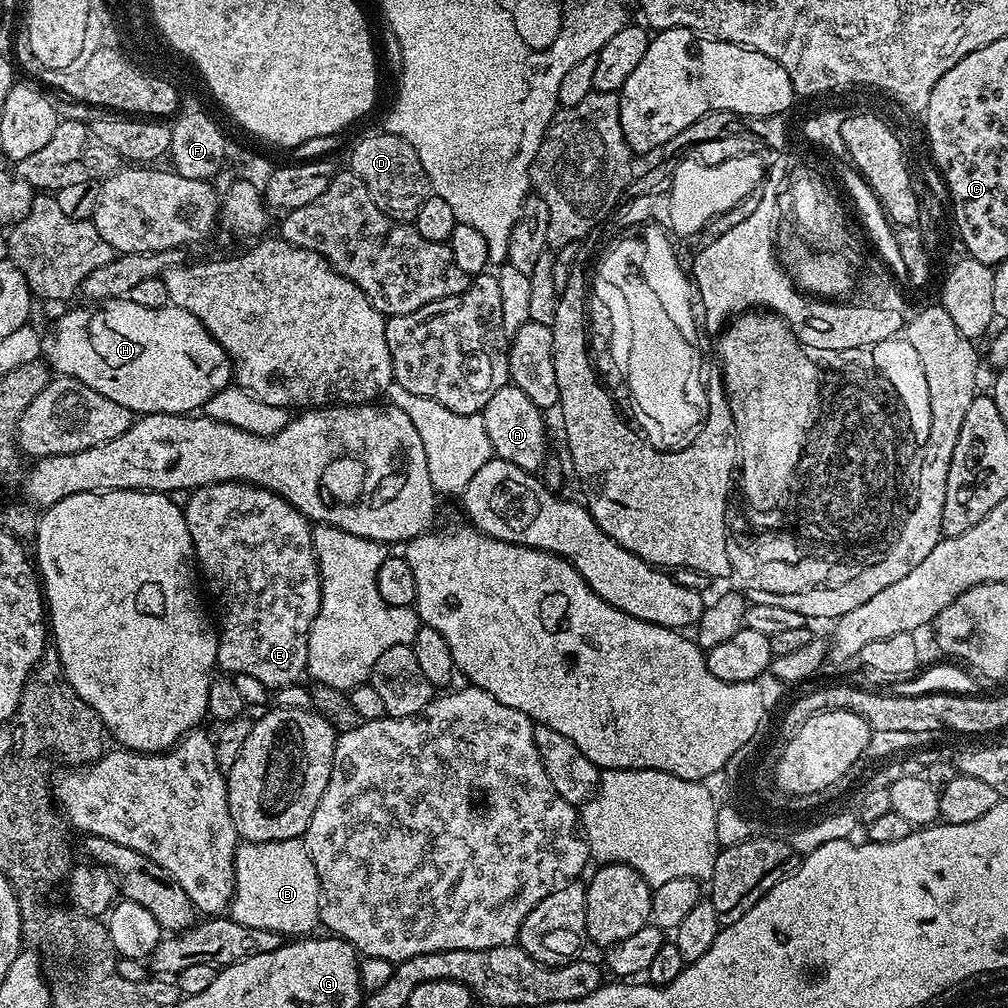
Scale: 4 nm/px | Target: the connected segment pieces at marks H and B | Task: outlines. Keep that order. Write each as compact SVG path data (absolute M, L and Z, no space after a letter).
M126 298L105 300L95 306L84 307L88 308L72 308L69 312L61 314L60 321L52 328L52 333L43 337L42 356L53 373L78 378L86 386L90 386L90 390L98 390L98 394L102 394L102 398L110 398L110 402L118 402L118 406L126 406L126 410L130 410L134 414L161 412L162 414L183 416L203 409L204 404L210 402L210 398L214 398L214 394L218 394L218 390L229 387L233 383L232 362L228 359L226 350L222 350L220 343L209 334L206 326L202 326L202 322L198 322L198 318L194 318L194 314L171 306L150 310L150 306L138 306L138 302L130 302Z
M303 839L261 844L244 842L237 847L236 892L232 896L230 916L242 922L242 926L274 930L286 938L300 938L317 931L320 887Z

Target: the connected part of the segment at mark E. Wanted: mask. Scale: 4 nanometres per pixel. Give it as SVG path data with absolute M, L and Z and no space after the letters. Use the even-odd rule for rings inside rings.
M242 480L207 484L195 489L189 496L192 497L186 502L183 501L182 507L186 518L186 526L190 526L190 538L194 542L198 572L206 588L206 583L208 583L208 588L212 591L217 606L220 607L220 620L218 616L220 645L216 655L219 671L224 674L231 674L236 678L249 676L250 679L265 684L269 690L285 688L287 684L297 683L301 679L300 675L303 677L308 667L308 635L310 634L310 626L320 609L320 564L316 561L316 551L312 541L313 525L294 505L288 500L283 500L271 488L262 488L258 484L245 484Z

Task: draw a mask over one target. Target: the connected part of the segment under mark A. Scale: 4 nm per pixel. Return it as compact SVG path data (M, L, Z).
M514 383L503 384L494 390L490 402L486 402L483 413L486 426L486 438L490 438L490 446L495 459L505 460L522 470L533 474L539 473L545 467L544 455L548 452L548 434L544 430L545 413Z

